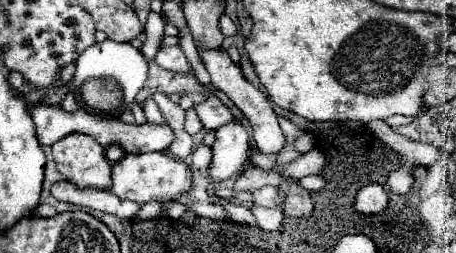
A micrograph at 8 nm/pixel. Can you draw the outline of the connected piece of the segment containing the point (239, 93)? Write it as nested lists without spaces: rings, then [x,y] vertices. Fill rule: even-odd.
[[[216,48],[216,50],[200,50],[200,58],[206,66],[206,70],[210,72],[212,76],[212,84],[216,88],[220,88],[240,110],[242,114],[248,118],[250,126],[252,126],[252,136],[254,136],[254,142],[256,146],[264,152],[264,154],[278,154],[282,152],[282,146],[286,144],[284,140],[284,134],[278,126],[278,116],[274,114],[274,110],[270,108],[270,102],[266,98],[264,92],[260,92],[258,88],[254,88],[242,74],[242,68],[240,64],[232,62],[232,58],[228,56],[228,52],[224,48]]]

